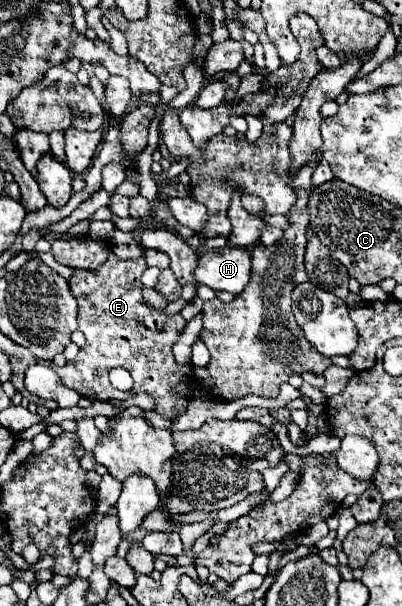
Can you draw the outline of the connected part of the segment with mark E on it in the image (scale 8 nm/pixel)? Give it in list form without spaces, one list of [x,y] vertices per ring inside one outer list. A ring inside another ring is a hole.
[[[111,253],[107,265],[99,269],[99,273],[75,271],[69,281],[71,293],[77,299],[79,315],[79,331],[85,335],[87,345],[79,351],[73,361],[67,361],[65,367],[57,367],[47,361],[47,365],[59,375],[65,387],[75,389],[79,395],[91,401],[113,401],[127,399],[139,391],[149,393],[155,399],[155,411],[167,415],[175,421],[175,417],[187,411],[187,405],[177,407],[177,385],[185,383],[189,391],[189,383],[193,381],[193,367],[177,365],[173,357],[173,345],[179,335],[187,327],[187,321],[177,315],[165,315],[159,311],[151,311],[141,297],[141,275],[147,269],[143,259],[139,261],[123,261]],[[113,367],[125,367],[133,377],[133,387],[129,393],[117,391],[109,383],[109,371]]]

